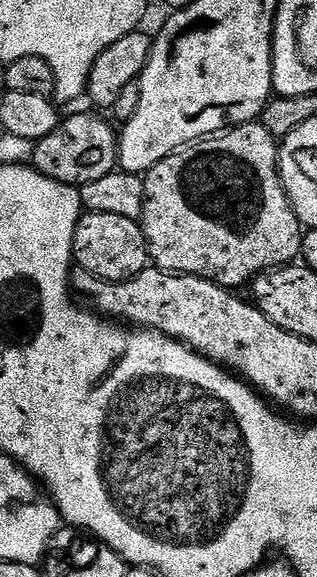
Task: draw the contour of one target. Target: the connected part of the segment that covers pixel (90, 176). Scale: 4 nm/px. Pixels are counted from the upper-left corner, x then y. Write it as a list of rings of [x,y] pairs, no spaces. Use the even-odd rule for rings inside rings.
[[[68,116],[58,124],[57,129],[47,138],[36,141],[31,157],[32,167],[60,184],[80,186],[95,182],[118,167],[118,133],[113,132],[114,125],[108,119],[100,120],[97,116]]]

